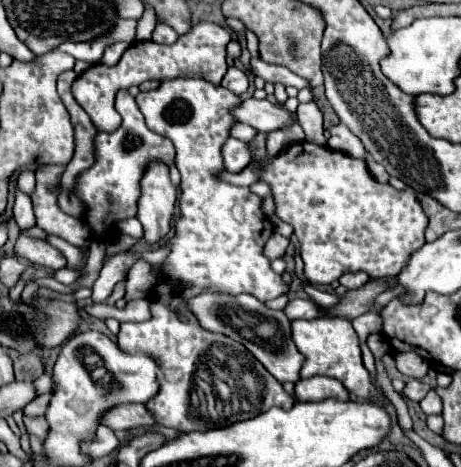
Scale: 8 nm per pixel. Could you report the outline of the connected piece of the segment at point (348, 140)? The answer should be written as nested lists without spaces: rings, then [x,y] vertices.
[[[336,125],[336,127],[330,127],[328,129],[330,135],[328,135],[328,147],[334,149],[334,151],[342,151],[350,157],[366,157],[364,153],[364,147],[360,145],[360,139],[354,137],[354,133],[350,133],[348,129],[344,129],[344,125]]]

